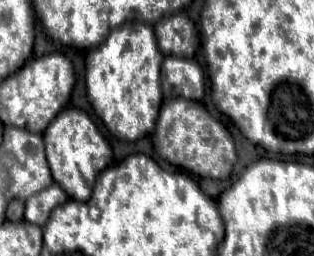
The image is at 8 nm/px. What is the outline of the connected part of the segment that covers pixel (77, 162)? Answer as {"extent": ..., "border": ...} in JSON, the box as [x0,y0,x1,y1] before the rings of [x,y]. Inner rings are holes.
{"extent":[43,107,113,201],"border":[[[69,107],[63,109],[43,133],[47,161],[53,173],[53,179],[65,189],[65,193],[77,201],[87,201],[91,197],[91,183],[97,175],[111,163],[113,151],[105,137],[99,133],[97,125],[81,109]]]}

